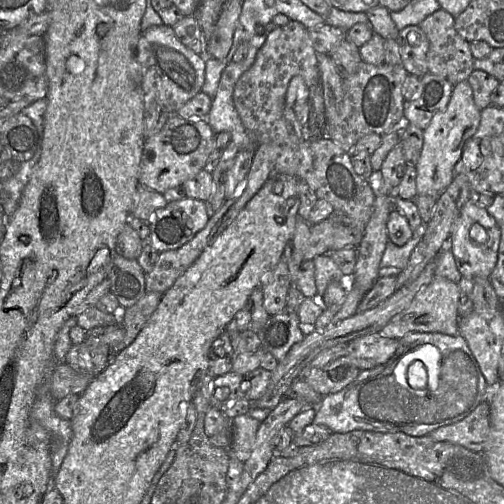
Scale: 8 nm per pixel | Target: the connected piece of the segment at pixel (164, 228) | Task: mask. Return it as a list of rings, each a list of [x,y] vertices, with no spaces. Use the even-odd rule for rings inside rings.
[[[185,196],[157,209],[151,219],[148,243],[158,252],[180,248],[203,229],[211,216],[208,203]]]

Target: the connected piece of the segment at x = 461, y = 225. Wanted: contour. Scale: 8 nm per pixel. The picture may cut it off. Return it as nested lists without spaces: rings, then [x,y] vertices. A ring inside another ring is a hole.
[[[476,199],[468,201],[461,209],[449,238],[449,247],[462,276],[490,278],[497,263],[500,238],[501,230],[487,209],[480,207]]]

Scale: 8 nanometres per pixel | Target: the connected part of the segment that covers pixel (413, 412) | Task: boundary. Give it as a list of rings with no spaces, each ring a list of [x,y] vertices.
[[[410,332],[398,340],[398,347],[394,355],[385,363],[370,369],[361,370],[357,378],[342,390],[322,397],[316,407],[313,423],[326,426],[333,433],[344,433],[353,430],[375,432],[404,432],[405,434],[421,437],[429,435],[441,426],[458,422],[469,415],[482,401],[488,399],[490,390],[480,367],[472,354],[466,340],[458,333],[454,336],[438,332]]]

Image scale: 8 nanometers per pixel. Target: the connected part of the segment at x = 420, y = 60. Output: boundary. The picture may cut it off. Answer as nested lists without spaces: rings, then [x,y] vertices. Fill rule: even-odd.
[[[408,25],[399,31],[397,36],[401,64],[411,75],[419,78],[429,73],[427,52],[429,42],[419,25]]]

